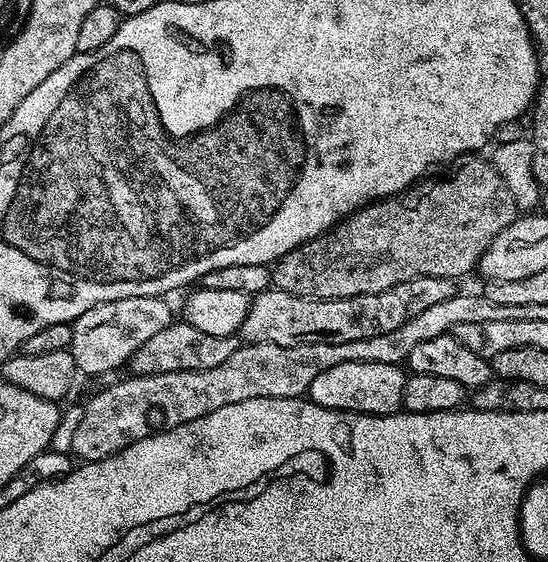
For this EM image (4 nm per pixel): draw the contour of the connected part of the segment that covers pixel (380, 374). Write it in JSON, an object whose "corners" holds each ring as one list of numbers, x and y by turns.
{"corners":[[340,362,340,366,332,366,316,374,310,387,308,398,316,406,324,406,328,410,338,412,359,412,362,416,390,416,402,408,404,398,404,386,407,373,396,364,384,362]]}

